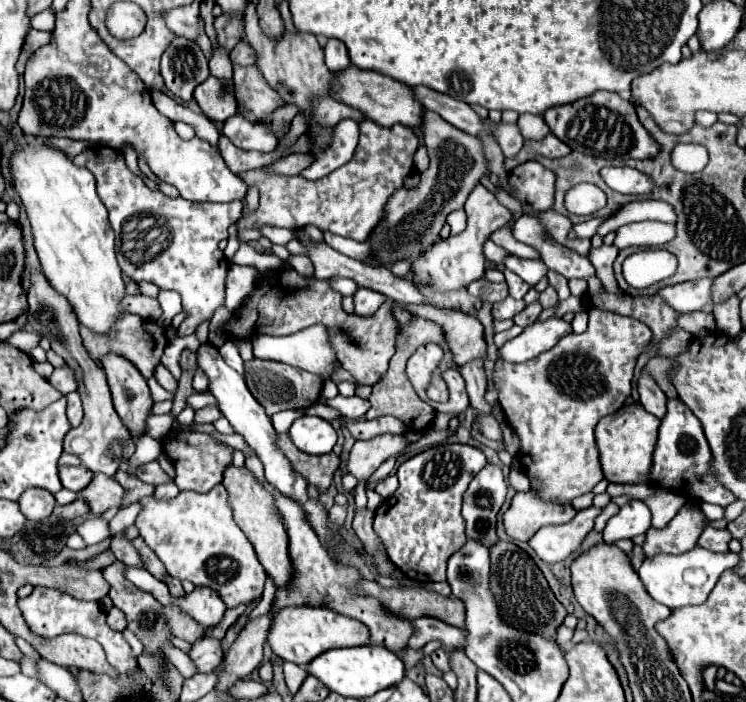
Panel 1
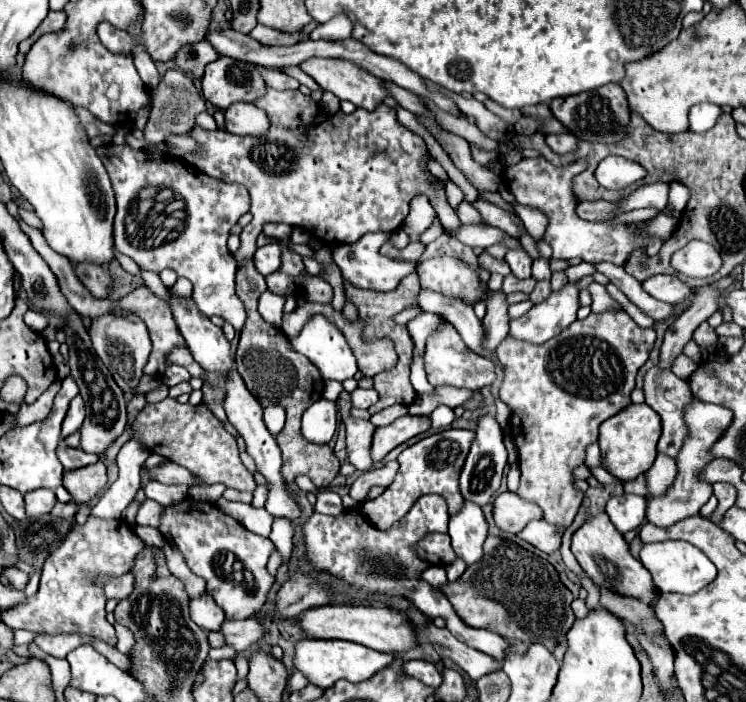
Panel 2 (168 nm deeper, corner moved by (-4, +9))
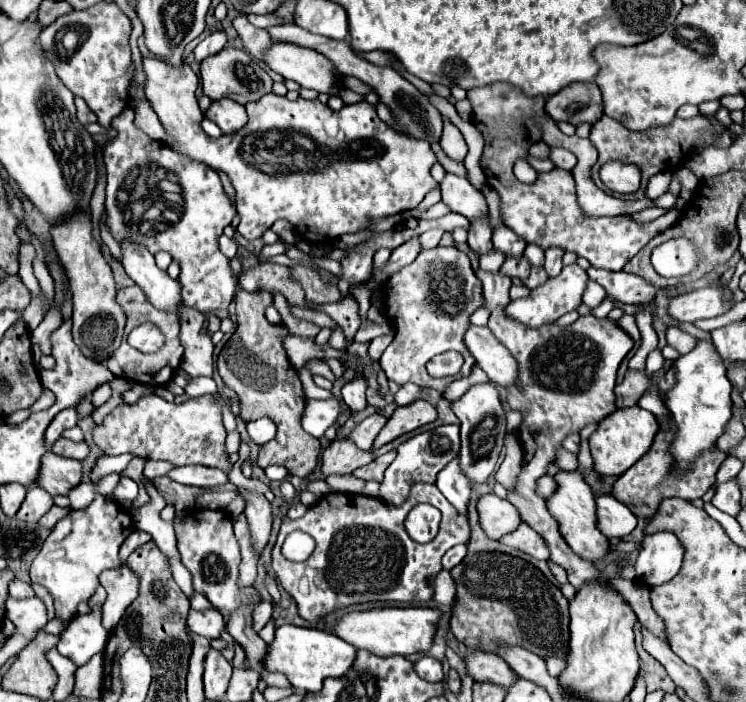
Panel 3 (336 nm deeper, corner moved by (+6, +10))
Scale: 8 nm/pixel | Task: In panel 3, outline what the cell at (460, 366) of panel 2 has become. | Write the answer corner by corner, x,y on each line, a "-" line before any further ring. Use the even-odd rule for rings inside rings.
453,246
423,250
413,264
389,278
389,282
383,286
383,294
387,300
385,316
395,326
395,340
379,360
389,380
395,380
397,384
413,382
423,388
443,392
453,380
471,374
475,360
463,342
463,334
469,326
469,316
481,308
481,280
475,276
465,252
-
447,350
457,350
465,358
461,372
447,378
431,378
425,364
435,354
443,354

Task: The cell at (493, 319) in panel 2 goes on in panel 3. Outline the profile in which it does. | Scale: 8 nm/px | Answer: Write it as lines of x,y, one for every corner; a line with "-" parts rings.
479,270
477,278
483,282
483,298
485,298
485,308
489,312
495,310
503,310
509,304
509,288
511,288
511,280
505,278
501,272
497,274
489,274

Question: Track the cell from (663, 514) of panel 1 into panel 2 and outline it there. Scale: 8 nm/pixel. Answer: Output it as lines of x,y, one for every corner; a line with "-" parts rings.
659,453
657,459
655,459
655,463
649,467
649,471
645,475
647,475
651,497
663,495
665,489
673,483
673,479
677,475
675,459
669,457
669,455
665,455
665,453

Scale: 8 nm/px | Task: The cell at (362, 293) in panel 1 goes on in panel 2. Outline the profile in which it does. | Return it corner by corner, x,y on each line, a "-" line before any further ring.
375,232
367,233
355,243
355,245
339,245
339,249
333,249
333,261
341,267
343,279
351,281
355,287
361,289
371,289
371,291
393,291
403,277
415,271
417,263
415,261
405,261
405,259
391,259
383,257
379,253
380,247
388,241
391,233

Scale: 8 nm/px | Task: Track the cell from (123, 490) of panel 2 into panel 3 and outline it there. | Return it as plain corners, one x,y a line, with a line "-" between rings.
121,478
119,480
119,484
115,486
115,490
111,492
111,498
115,500
115,502
123,502
123,500
135,500
137,498
137,488
139,488
139,484
135,482
135,480
131,480
131,478

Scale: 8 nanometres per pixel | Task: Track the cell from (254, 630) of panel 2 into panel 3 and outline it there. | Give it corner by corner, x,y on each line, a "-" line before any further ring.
261,602
255,610
253,610
253,630
259,632
269,620
271,620
271,610
273,610
273,604
271,602

